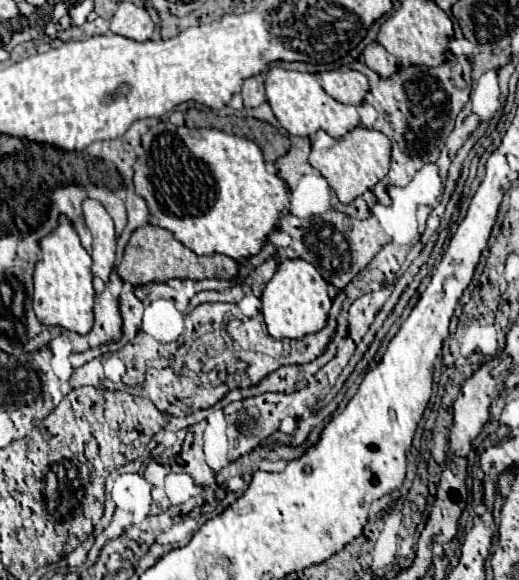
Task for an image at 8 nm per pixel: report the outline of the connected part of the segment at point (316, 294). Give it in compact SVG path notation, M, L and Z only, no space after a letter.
M304 259L282 261L260 299L268 333L276 339L300 339L308 333L320 331L326 325L326 317L332 305L332 299L328 295L328 283L322 279L316 267Z

